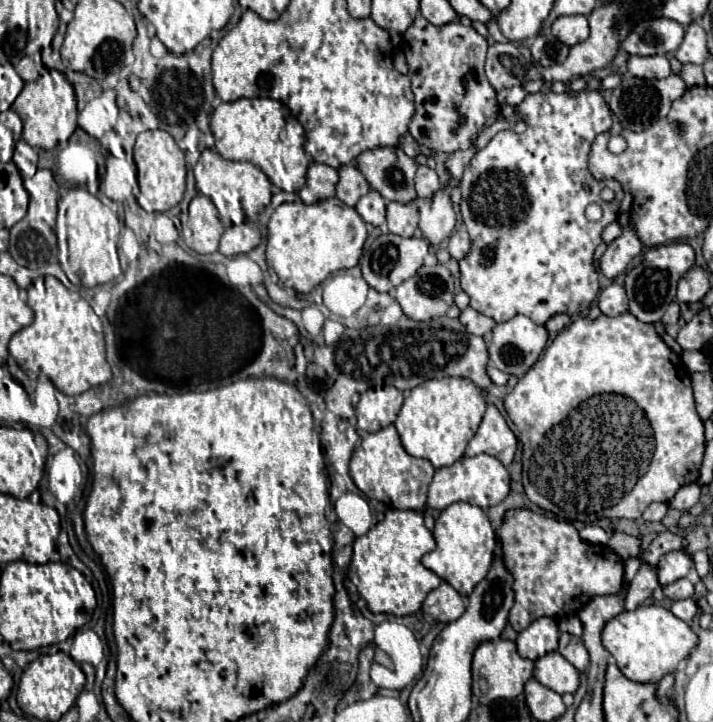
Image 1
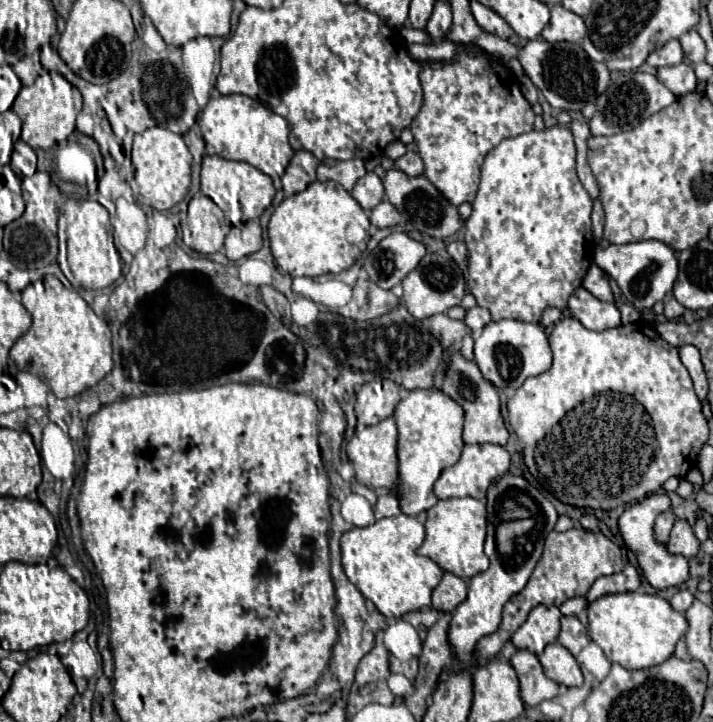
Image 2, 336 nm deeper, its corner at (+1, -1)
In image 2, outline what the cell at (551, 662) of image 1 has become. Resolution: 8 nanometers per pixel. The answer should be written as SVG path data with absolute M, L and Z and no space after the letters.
M558 641L550 643L538 659L540 659L540 663L544 667L544 675L548 679L552 679L560 685L566 685L566 687L580 687L582 685L580 665L576 663L574 655Z

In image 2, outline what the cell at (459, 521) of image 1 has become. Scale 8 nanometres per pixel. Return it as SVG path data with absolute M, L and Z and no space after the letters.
M472 497L444 499L428 509L426 539L418 549L418 555L430 557L442 571L454 573L456 577L470 581L474 575L488 569L488 557L484 553L486 537L486 505Z

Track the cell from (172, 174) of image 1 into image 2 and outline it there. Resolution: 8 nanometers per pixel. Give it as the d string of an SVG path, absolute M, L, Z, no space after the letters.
M152 127L138 135L134 135L132 146L132 165L135 179L139 187L138 202L158 211L168 211L178 205L188 189L190 189L190 165L192 155L184 143L184 139L168 129Z

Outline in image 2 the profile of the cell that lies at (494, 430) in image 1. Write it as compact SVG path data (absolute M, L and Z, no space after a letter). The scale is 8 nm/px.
M454 353L450 357L450 367L446 371L444 379L444 393L450 395L454 401L458 401L466 413L464 419L464 443L494 443L494 445L506 445L508 443L508 429L504 425L502 413L500 413L500 399L498 391L488 383L482 375L476 363L466 361L460 353Z

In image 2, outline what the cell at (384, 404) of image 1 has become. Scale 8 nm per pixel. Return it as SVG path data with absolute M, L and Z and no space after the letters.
M390 379L364 383L356 399L356 417L360 425L376 425L390 417L400 401L400 387Z

